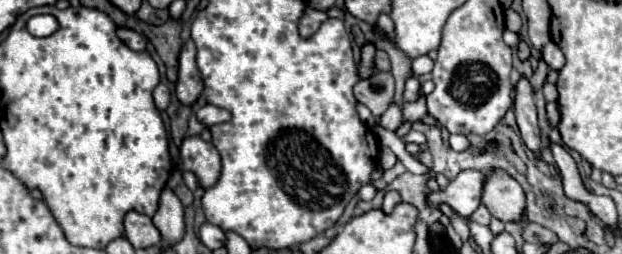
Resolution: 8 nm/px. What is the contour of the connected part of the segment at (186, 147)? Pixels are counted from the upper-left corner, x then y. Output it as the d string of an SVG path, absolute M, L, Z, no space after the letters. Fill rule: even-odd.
M191 136L191 138L183 140L183 146L181 146L181 164L179 166L181 166L181 170L195 172L197 178L199 178L199 184L203 188L213 186L213 182L217 182L217 178L221 174L221 158L219 158L217 148L211 142L205 142L201 136Z

